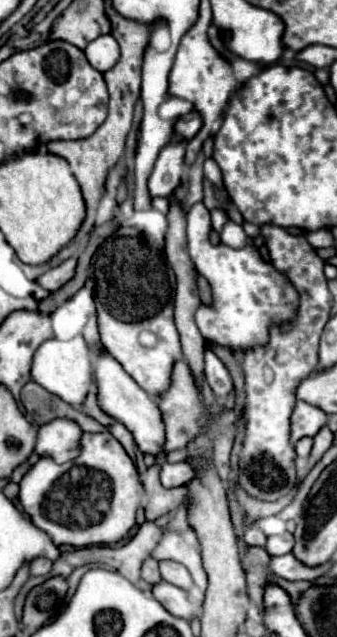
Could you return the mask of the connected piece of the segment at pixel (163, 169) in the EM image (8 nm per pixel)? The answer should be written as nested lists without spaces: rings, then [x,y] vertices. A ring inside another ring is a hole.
[[[174,140],[160,150],[154,170],[148,178],[148,192],[152,198],[170,196],[180,186],[184,168],[184,144],[184,140]]]

